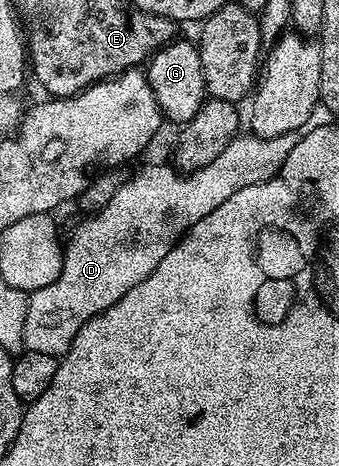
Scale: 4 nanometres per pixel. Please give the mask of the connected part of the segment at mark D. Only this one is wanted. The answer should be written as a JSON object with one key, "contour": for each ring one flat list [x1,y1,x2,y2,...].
{"contour":[[287,131,287,135,279,135,275,139,264,141,262,137,252,135,238,135,233,138,227,147,223,147,222,153,207,167,199,167,194,173,182,173,173,168,172,164,149,165,141,169,133,178,122,180,121,186,107,199,107,203,101,209,96,210,77,230,74,231,63,245,61,258,61,270,59,279,47,287,39,287,34,293,28,294,27,313,23,322,24,348,28,351,43,351,55,358,62,358,71,347,75,335,83,327,83,323,90,321,95,315,99,315,107,307,119,303,131,287,143,283,155,267,177,245,178,241,189,232,203,215,211,215,219,203,231,199,235,191,243,187,251,187,271,179,283,167,287,155,295,151,298,131]]}

